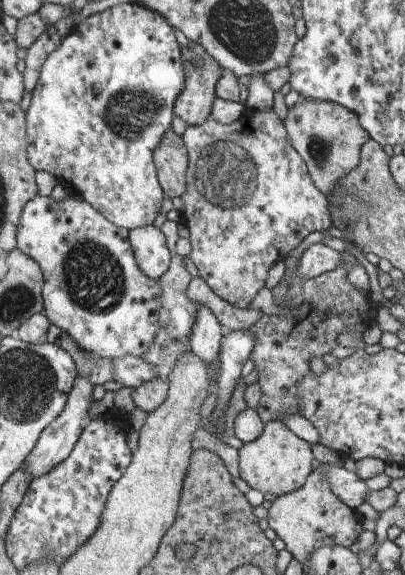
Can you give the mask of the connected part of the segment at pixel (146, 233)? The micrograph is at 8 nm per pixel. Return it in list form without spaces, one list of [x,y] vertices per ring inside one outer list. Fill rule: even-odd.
[[[151,225],[133,229],[129,231],[129,239],[139,270],[147,278],[158,280],[170,269],[171,255],[165,243],[165,235],[157,227]]]

